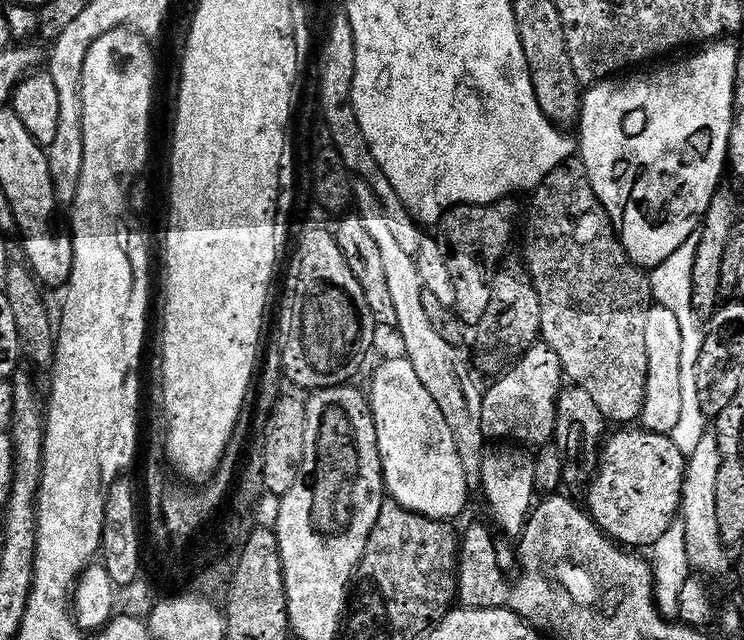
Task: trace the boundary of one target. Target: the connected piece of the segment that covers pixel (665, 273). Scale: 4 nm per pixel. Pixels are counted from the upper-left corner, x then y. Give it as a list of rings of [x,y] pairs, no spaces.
[[[697,232],[683,244],[666,262],[653,269],[650,274],[652,281],[653,301],[662,308],[672,310],[678,318],[678,324],[682,331],[682,355],[681,355],[681,417],[678,418],[678,426],[670,433],[672,441],[679,452],[686,458],[694,454],[699,447],[702,438],[708,431],[708,418],[702,414],[698,399],[698,358],[701,357],[704,345],[705,331],[702,330],[703,319],[692,309],[693,272],[694,261],[698,254],[698,245],[701,236]]]

